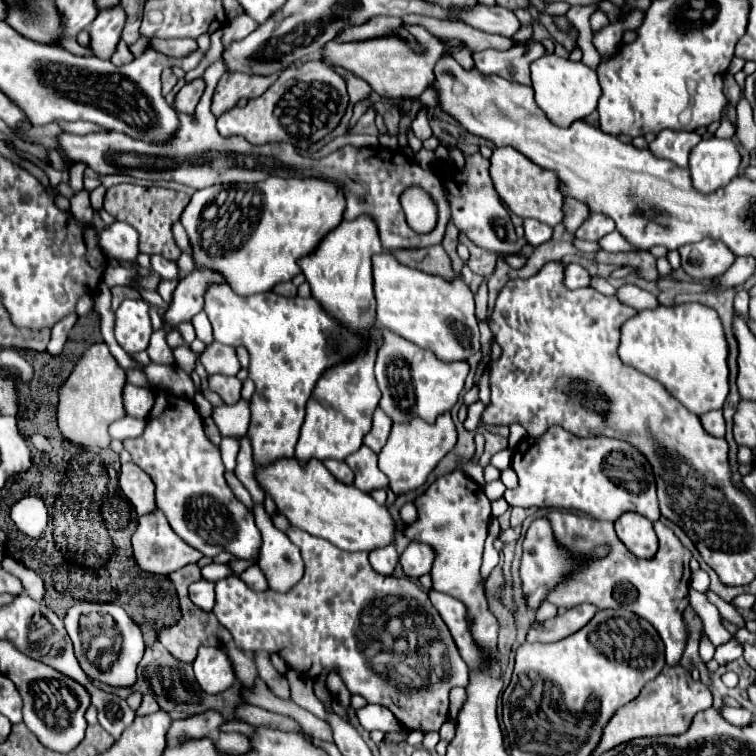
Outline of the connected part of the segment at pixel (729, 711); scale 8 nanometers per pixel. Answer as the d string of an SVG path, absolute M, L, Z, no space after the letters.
M723 706L723 708L721 708L721 716L723 716L727 722L737 724L737 726L747 726L747 724L753 720L753 716L751 716L745 708L731 708L731 706Z

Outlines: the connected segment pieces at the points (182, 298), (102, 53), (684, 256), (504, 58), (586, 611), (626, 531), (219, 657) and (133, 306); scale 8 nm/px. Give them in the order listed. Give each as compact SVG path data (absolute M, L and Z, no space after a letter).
M197 266L173 292L173 302L165 312L165 322L169 328L179 326L181 322L189 322L197 312L203 310L203 296L211 284L225 284L217 272L205 270L205 266Z
M121 4L111 8L101 8L99 16L87 28L91 34L93 54L109 60L121 38L123 26L125 26L125 10L121 10Z
M695 242L679 248L681 268L695 282L713 280L725 274L735 262L735 254L723 246L723 242Z
M539 42L513 46L505 52L483 50L483 52L475 52L475 68L483 74L495 74L495 76L529 86L531 84L529 66L543 54L545 54L545 48Z
M579 604L567 610L563 616L555 616L545 622L535 622L527 634L527 642L557 642L563 640L577 630L581 630L595 614L599 612L593 604Z
M635 512L623 514L615 522L615 532L637 558L649 560L653 558L653 554L657 554L657 536L653 524L641 514Z
M201 646L193 662L193 670L199 686L209 694L219 694L237 684L233 666L221 648Z
M125 300L115 312L115 340L127 354L147 350L151 336L149 304L145 300Z

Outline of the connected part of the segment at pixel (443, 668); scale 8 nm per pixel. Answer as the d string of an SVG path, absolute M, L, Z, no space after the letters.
M295 526L285 530L285 534L301 550L305 562L305 576L291 592L255 592L247 588L239 576L217 582L213 614L231 632L236 647L244 652L265 650L269 654L279 654L291 670L311 680L337 672L351 694L361 694L369 704L389 708L407 730L419 730L423 734L439 732L441 724L447 722L449 692L455 686L465 688L469 684L469 668L459 656L449 628L429 602L427 592L407 576L395 578L377 574L371 570L365 552L343 552L331 546L331 542L315 538Z

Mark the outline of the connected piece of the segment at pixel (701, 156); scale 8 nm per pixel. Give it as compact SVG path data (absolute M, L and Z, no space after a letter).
M733 138L701 140L689 156L693 186L705 194L727 186L739 174L739 166L741 154Z

